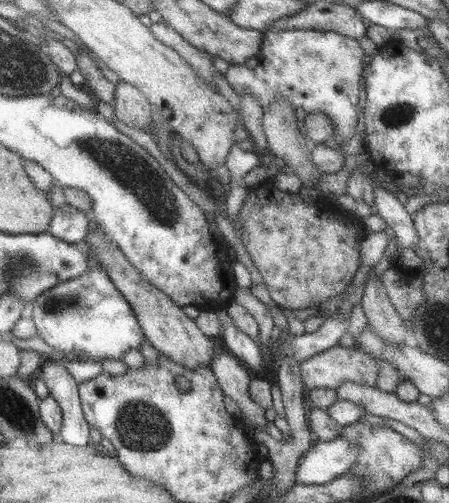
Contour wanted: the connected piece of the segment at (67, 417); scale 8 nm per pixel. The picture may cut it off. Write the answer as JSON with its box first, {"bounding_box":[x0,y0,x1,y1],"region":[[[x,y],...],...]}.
{"bounding_box":[39,357,90,447],"region":[[[45,357],[39,367],[41,379],[45,381],[49,394],[62,409],[62,428],[59,431],[63,443],[84,447],[90,443],[90,425],[85,419],[78,383],[69,373],[64,360]]]}

